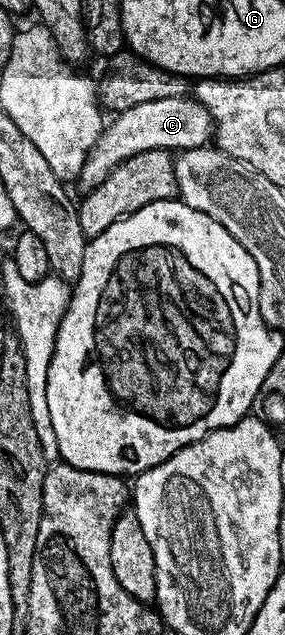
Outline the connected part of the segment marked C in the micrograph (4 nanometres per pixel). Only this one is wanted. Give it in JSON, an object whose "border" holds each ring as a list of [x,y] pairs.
{"border":[[[194,97],[170,98],[169,100],[153,100],[149,104],[137,104],[128,110],[120,110],[115,118],[106,123],[103,133],[97,139],[95,146],[88,152],[84,167],[78,176],[78,185],[83,185],[84,191],[89,191],[113,168],[117,168],[125,160],[150,150],[169,150],[182,152],[208,145],[213,138],[213,123],[209,113]]]}

